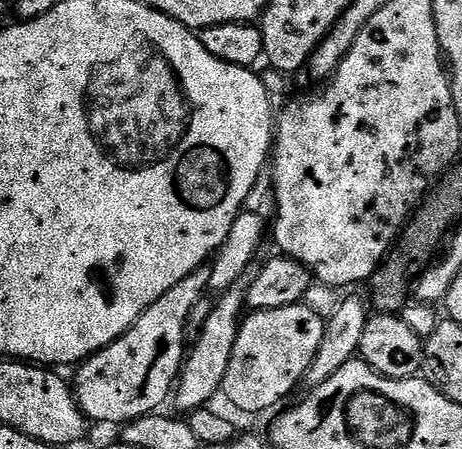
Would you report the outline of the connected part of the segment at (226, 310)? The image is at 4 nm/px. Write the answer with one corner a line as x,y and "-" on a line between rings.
243,276
237,279
232,289
224,289
218,294
219,302
216,300
209,311
209,319
205,319
199,336
194,338
189,352
183,362
183,368
179,371
179,379
173,390
173,402
183,415
190,415
197,409
210,406
215,393
220,392
225,371
229,371
229,359
233,355
233,347
237,343
237,335
241,318
245,313
247,301
247,289
251,286
251,277

